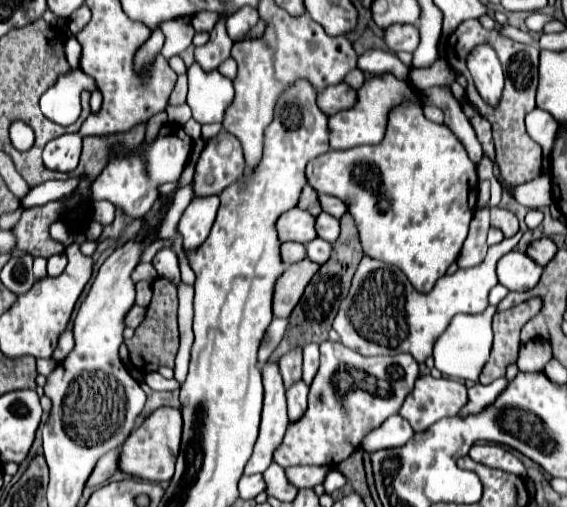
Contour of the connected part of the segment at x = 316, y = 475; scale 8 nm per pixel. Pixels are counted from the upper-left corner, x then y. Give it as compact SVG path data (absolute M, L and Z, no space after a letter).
M293 466L285 468L285 474L297 488L315 488L323 482L327 470L327 466Z

